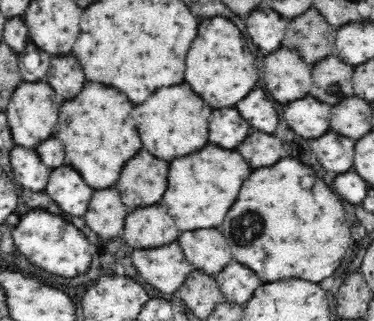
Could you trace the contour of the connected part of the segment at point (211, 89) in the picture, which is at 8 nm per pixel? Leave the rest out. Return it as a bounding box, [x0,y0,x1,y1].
[184,16,258,108]

